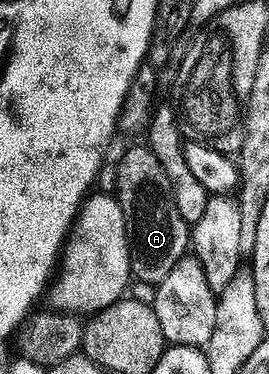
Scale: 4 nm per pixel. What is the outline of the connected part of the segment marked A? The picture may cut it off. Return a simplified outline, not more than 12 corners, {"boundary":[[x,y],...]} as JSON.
{"boundary":[[146,144],[115,166],[131,272],[156,284],[189,250],[189,223]]}

